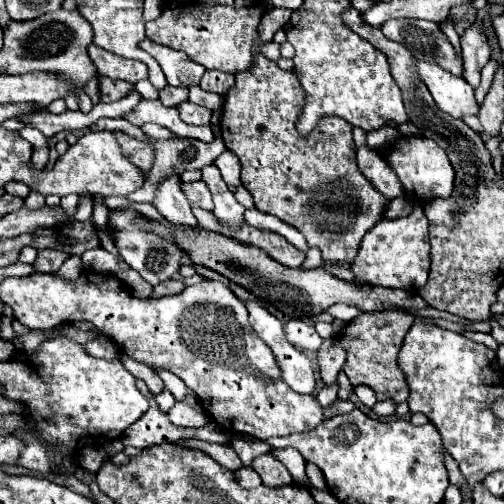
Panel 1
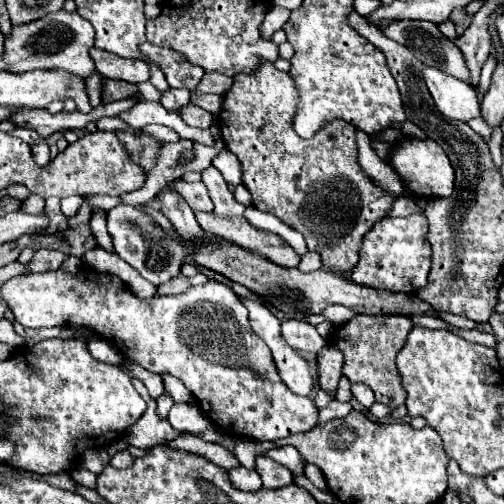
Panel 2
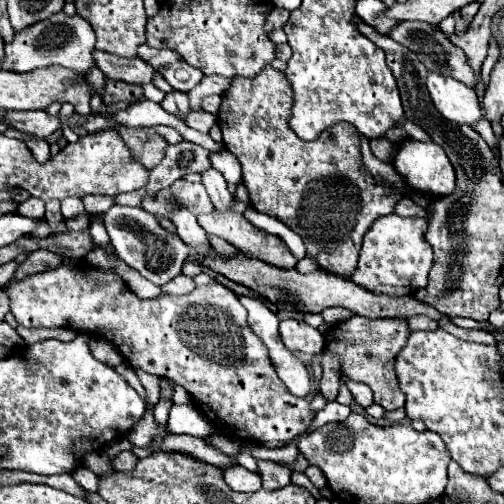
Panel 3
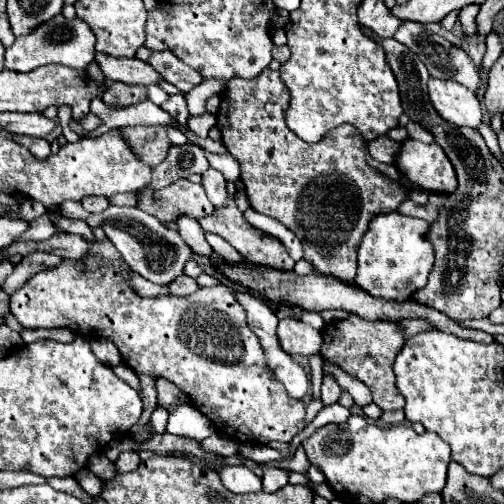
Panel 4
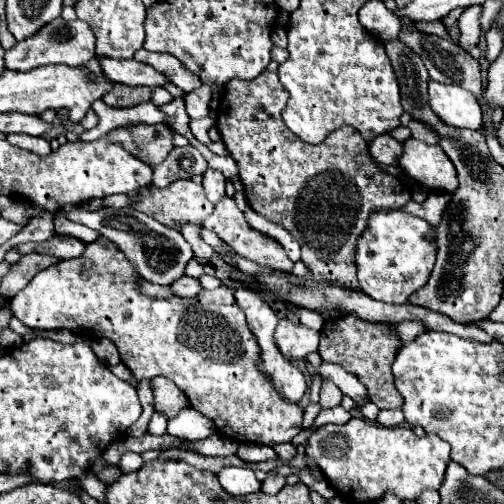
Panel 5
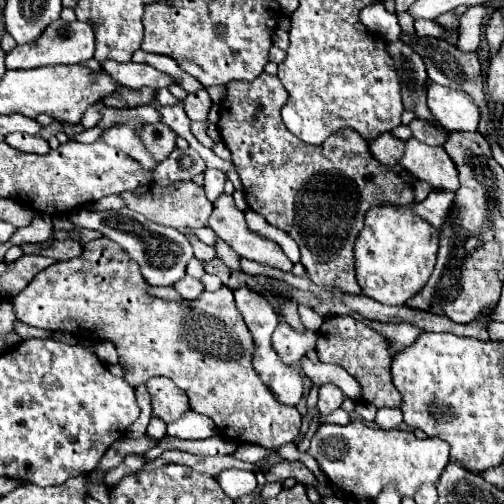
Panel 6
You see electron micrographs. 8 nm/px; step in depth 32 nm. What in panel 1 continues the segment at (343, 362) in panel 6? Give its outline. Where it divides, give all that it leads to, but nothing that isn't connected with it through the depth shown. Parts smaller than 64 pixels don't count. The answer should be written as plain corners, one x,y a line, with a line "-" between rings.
386,310
386,312
358,314
354,320
350,320
344,326
342,336
338,336
338,342
346,350
344,372
350,378
352,386
358,384
370,386
376,392
378,400
394,400
396,404
408,400
408,386
404,382
404,374
398,368
396,358
402,348
404,336
408,334
412,324
414,324
414,316
410,312

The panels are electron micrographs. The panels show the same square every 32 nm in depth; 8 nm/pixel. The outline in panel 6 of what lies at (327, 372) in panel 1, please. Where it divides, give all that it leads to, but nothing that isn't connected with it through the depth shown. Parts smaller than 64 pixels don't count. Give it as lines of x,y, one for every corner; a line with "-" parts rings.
324,384
318,390
318,412
320,414
332,414
334,410
338,410
344,402
344,394
338,386
334,384

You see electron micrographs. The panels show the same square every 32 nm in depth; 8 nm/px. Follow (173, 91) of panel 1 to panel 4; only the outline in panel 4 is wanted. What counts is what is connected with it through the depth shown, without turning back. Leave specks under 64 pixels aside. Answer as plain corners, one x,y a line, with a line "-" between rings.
184,94
170,96
168,102
162,104
162,108
164,108
164,112
168,112
168,114
176,120
176,124
178,124
180,130
186,128
186,122
188,122
188,116
190,116
190,114
188,114
188,110
186,110
186,98
184,98

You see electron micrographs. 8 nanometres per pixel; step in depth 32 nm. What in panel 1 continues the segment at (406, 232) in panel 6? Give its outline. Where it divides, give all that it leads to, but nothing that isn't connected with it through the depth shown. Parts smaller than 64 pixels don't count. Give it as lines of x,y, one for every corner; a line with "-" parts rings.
416,208
406,218
380,220
364,238
358,250
358,258
352,264
354,280
370,286
400,288
416,292
428,280
430,270
430,244
428,244
428,220
422,208

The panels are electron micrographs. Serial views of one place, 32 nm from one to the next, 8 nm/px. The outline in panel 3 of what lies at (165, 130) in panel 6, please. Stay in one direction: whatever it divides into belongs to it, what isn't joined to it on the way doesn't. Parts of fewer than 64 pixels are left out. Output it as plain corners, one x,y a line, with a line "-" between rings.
120,126
118,132
120,132
122,140
126,142
126,146
130,148
132,156
142,166
146,166
148,170
152,170
164,158
164,148
168,146
168,142
156,130
152,130
152,128
126,128
126,126

